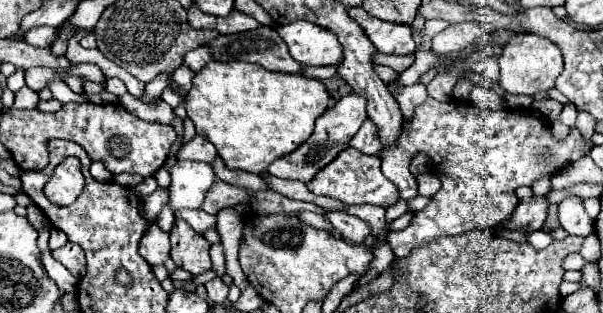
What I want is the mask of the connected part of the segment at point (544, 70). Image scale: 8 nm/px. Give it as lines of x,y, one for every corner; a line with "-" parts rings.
517,35
511,37
503,51
499,53
499,69
501,69
501,77
499,77
499,85
507,91
507,93
523,93
523,95
535,95
537,91
547,91
555,85
555,79
559,77
559,73
563,71
563,57
559,47
555,47
555,43
551,43
545,37
539,35

